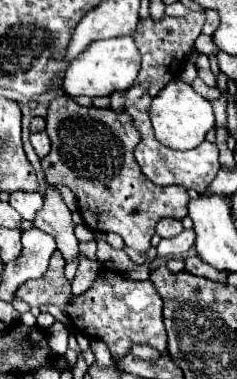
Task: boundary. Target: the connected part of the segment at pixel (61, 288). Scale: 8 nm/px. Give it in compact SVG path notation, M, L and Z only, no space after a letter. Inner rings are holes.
M56 251L56 255L52 255L50 259L46 275L20 285L16 297L36 307L58 305L84 335L102 339L114 359L124 359L130 353L132 345L142 343L158 349L162 355L168 353L166 329L162 323L162 299L150 279L130 281L120 271L102 269L86 293L72 295L70 283L64 277L64 257L60 255L60 251Z

